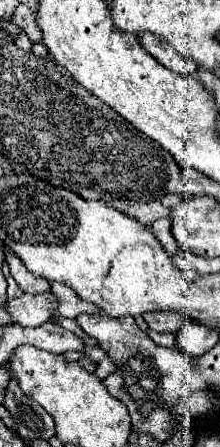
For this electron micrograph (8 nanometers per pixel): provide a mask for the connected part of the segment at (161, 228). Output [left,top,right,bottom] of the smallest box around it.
[152,217,178,255]

